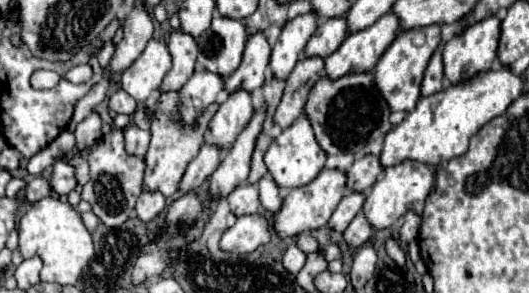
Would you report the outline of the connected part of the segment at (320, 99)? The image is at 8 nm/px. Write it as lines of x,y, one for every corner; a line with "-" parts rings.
348,73
336,81
322,77
310,91
304,111
312,123
316,141
328,155
356,153
366,143
384,137
392,129
388,121
390,109
386,101
382,101
382,95
374,89
372,73

